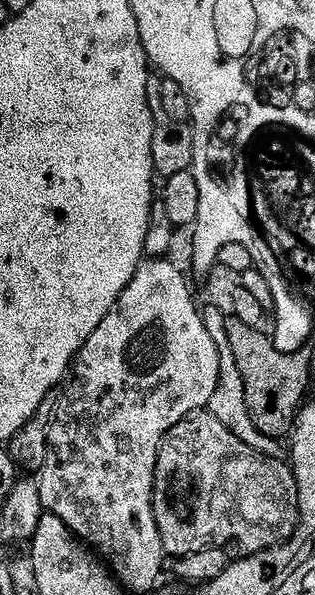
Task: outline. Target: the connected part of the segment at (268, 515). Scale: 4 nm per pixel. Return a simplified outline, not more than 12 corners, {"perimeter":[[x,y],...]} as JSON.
{"perimeter":[[209,410],[163,438],[168,556],[299,528],[295,474]]}

